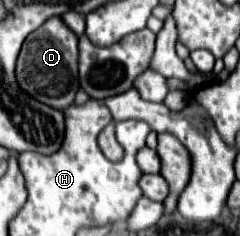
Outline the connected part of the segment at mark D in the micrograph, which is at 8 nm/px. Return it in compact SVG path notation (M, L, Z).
M51 17L39 29L35 29L27 39L19 53L17 61L17 81L25 93L33 99L43 101L59 111L73 105L75 95L79 91L79 47L77 35L65 27L61 17Z

